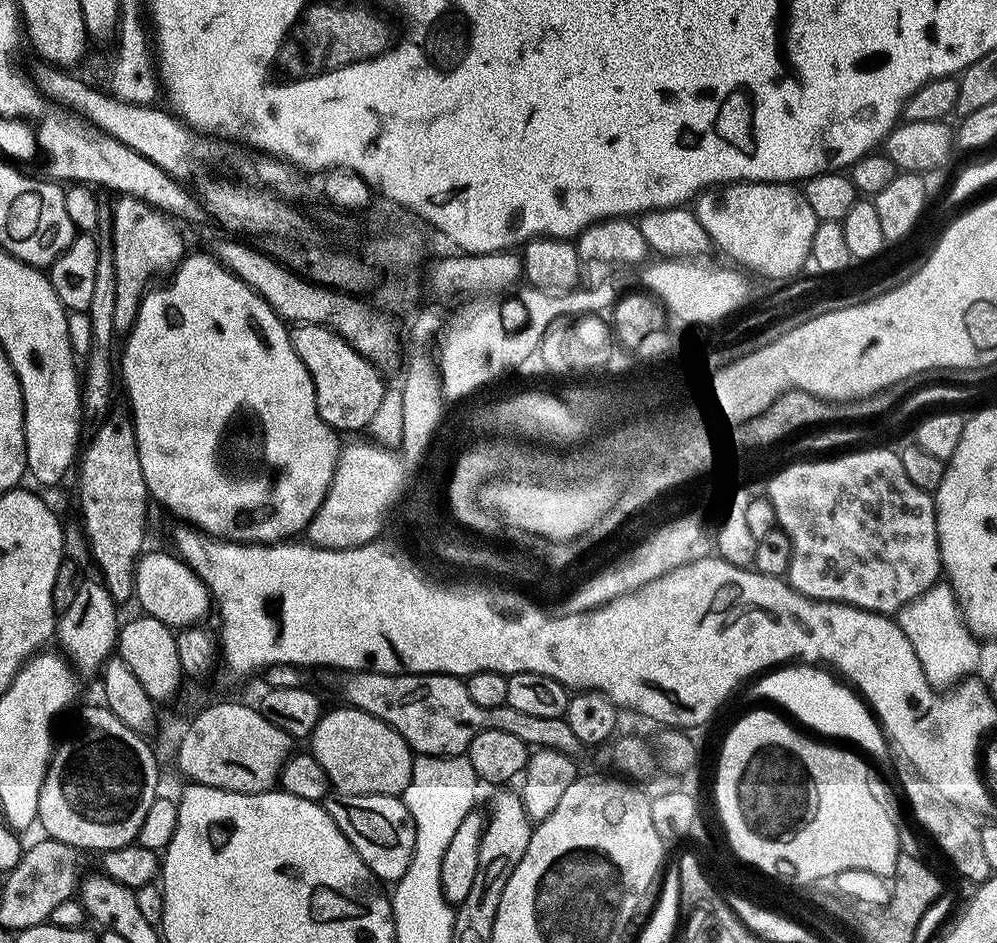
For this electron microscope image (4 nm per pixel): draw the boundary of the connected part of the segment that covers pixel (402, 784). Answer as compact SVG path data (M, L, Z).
M341 706L333 712L325 711L319 722L314 726L310 737L310 751L313 758L326 770L328 783L337 793L350 796L383 796L403 797L406 786L412 777L412 762L414 753L398 730L392 728L378 717L358 708Z

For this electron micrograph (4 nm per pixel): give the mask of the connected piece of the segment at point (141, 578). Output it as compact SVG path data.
M171 551L147 552L134 565L134 600L140 603L139 611L150 618L158 618L158 622L173 630L199 625L200 619L210 612L208 587Z

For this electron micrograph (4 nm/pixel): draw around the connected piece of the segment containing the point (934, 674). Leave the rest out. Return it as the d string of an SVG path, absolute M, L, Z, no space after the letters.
M936 583L926 594L906 602L894 619L902 634L910 638L910 646L914 646L914 654L918 654L918 662L922 662L922 670L933 689L951 689L975 673L972 671L980 664L981 641L968 629L951 584Z

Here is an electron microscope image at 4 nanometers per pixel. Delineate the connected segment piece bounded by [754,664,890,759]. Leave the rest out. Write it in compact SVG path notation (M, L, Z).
M788 664L769 671L757 683L759 684L754 688L756 697L778 704L776 706L785 713L790 712L800 720L798 722L803 727L808 726L826 735L823 736L826 738L848 740L860 746L860 750L871 759L889 757L887 737L867 703L829 671L815 665Z

